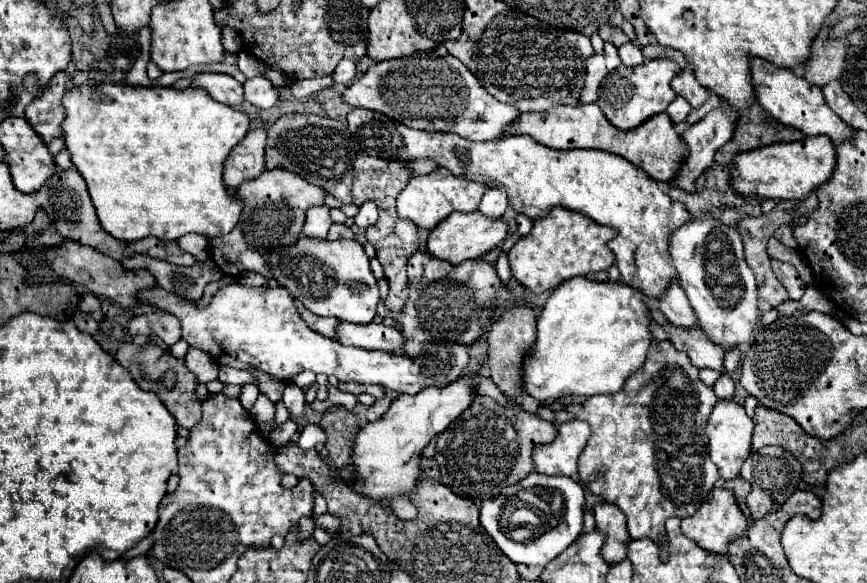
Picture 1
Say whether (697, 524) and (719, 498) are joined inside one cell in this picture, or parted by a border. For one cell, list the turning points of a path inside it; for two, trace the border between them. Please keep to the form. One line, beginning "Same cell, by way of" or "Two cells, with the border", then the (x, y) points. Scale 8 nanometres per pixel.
Same cell, by way of (709, 523)

